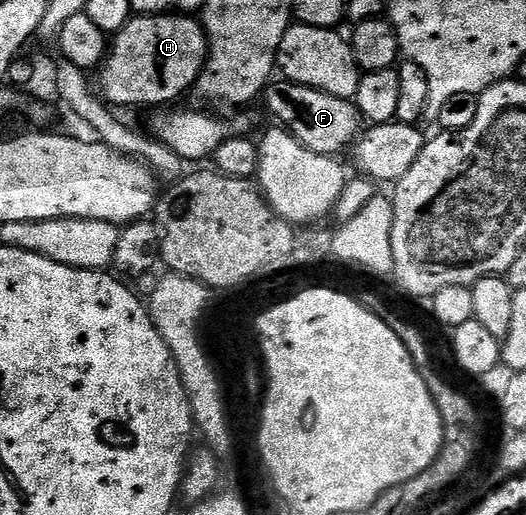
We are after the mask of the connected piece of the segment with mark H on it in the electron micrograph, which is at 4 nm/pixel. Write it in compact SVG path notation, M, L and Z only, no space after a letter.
M193 16L134 17L112 39L108 55L100 67L100 93L110 107L149 106L161 108L173 104L185 89L192 87L201 75L207 57L207 39L202 23Z

